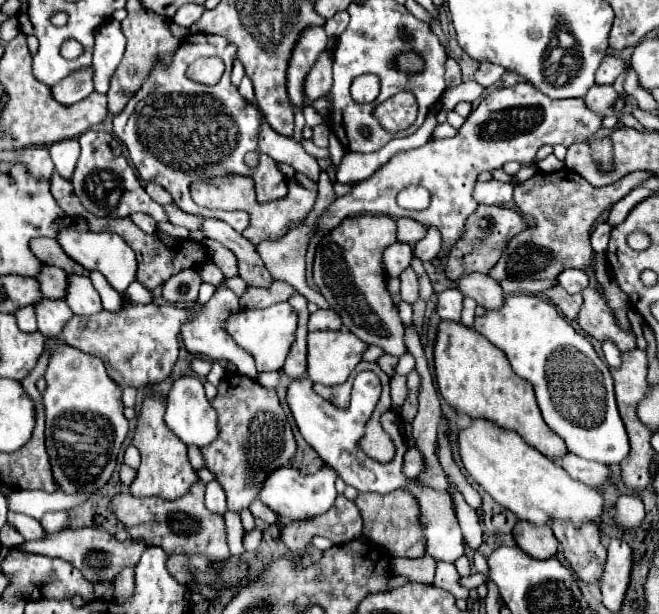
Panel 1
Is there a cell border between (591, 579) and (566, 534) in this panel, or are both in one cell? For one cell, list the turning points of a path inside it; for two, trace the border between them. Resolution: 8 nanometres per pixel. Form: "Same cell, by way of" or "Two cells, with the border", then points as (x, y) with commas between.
Same cell, by way of (580, 556)

